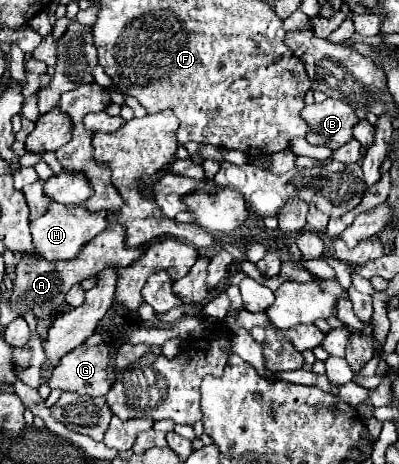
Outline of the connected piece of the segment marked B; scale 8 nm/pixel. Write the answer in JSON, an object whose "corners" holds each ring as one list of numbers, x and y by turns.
{"corners":[[325,99,323,103,307,105,301,115,311,127,307,141,311,145,325,145,333,151,353,139,353,127,359,123,355,111,337,99]]}

